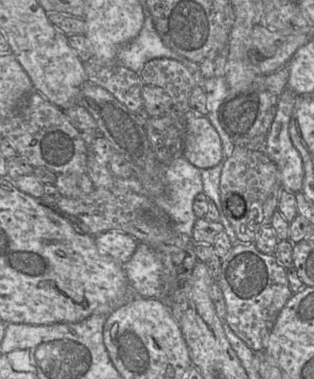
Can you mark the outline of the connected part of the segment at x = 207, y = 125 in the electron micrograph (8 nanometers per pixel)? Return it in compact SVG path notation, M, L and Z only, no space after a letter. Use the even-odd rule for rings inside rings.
M185 111L186 130L183 156L199 169L215 167L223 157L221 138L207 116Z

